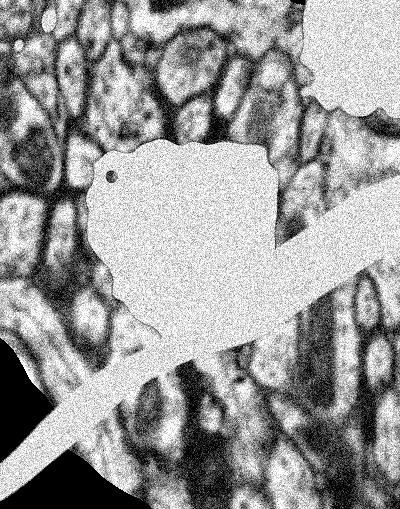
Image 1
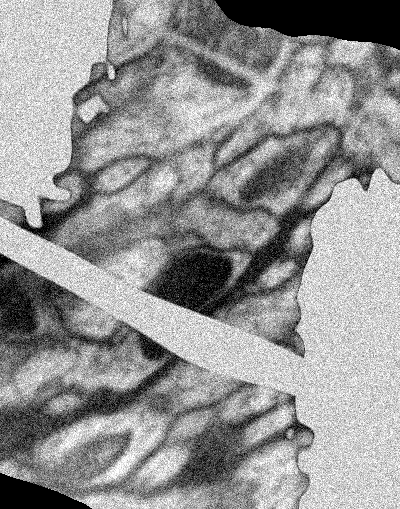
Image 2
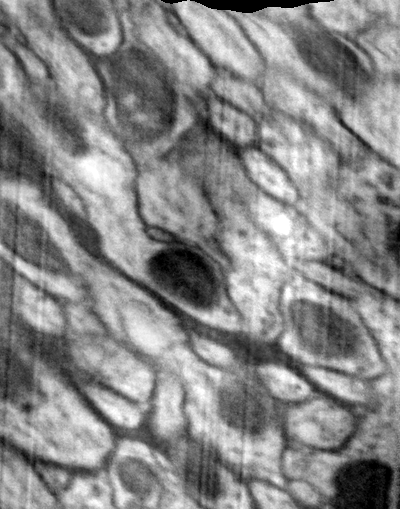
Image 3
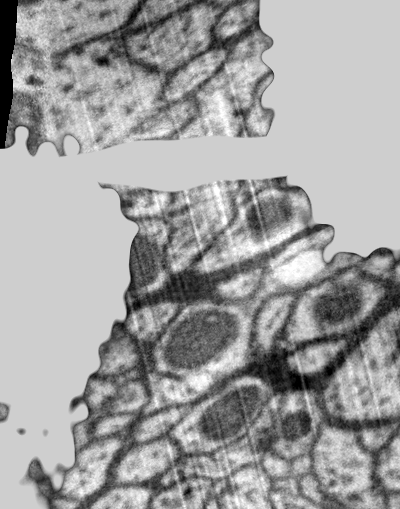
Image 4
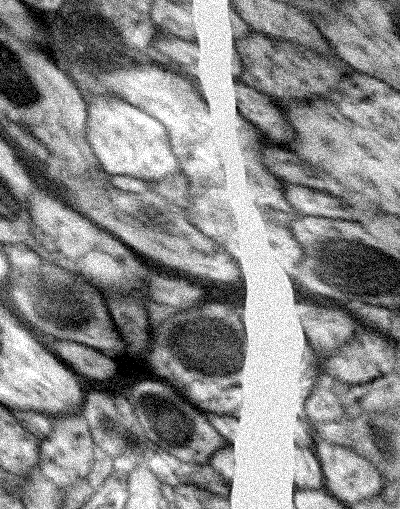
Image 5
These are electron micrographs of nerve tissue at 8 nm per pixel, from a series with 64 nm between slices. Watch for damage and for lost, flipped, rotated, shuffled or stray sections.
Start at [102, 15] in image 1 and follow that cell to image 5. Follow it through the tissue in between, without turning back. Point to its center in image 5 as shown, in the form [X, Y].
[299, 431]

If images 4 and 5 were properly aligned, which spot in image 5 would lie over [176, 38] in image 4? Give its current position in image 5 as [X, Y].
[282, 72]

